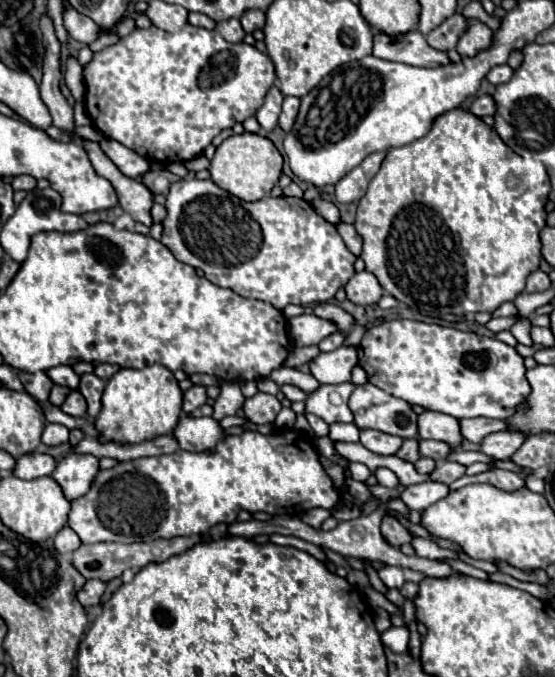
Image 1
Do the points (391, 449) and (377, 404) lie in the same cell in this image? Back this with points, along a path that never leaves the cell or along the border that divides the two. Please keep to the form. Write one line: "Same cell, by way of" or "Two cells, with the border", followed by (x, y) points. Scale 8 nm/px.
Two cells, with the border (360, 430), (372, 429), (376, 432), (386, 433), (387, 435), (402, 437), (404, 440)

